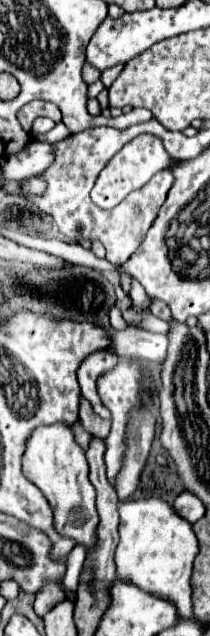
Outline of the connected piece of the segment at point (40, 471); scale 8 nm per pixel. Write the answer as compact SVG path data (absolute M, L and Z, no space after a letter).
M58 422L58 424L50 424L50 426L38 426L36 430L32 430L32 434L26 440L26 450L22 456L22 474L32 484L36 484L42 490L42 494L46 496L46 500L50 502L50 506L54 510L54 520L56 520L58 532L74 538L78 544L80 542L86 544L86 548L90 550L94 546L94 530L98 526L98 514L96 514L96 506L94 506L94 486L88 480L88 462L86 462L84 450L74 440L70 426Z

